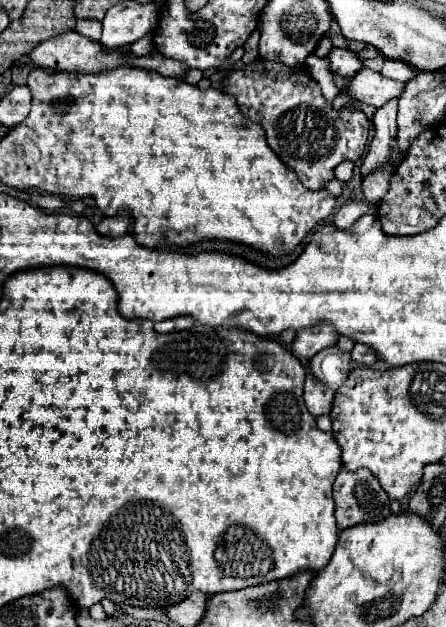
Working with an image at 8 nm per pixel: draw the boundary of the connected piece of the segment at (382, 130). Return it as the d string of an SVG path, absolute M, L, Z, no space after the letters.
M391 99L387 101L387 105L379 107L375 111L375 117L373 117L373 139L367 147L367 153L365 153L365 159L363 159L363 165L361 165L361 173L371 173L373 169L381 167L387 157L391 157L391 149L395 149L395 135L397 135L397 101L399 99Z

